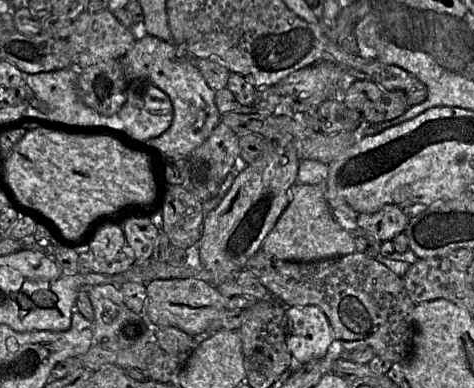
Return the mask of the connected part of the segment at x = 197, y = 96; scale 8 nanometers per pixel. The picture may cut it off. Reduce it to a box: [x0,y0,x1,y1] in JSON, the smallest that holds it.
[119,34,222,157]

